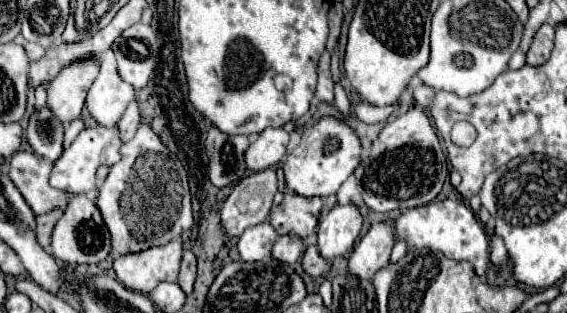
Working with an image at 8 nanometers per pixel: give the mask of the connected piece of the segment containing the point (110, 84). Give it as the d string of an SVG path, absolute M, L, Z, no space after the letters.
M111 50L101 54L99 76L87 92L85 106L95 124L115 126L123 116L127 104L135 98L135 90L131 84L123 82L117 72L117 62Z

